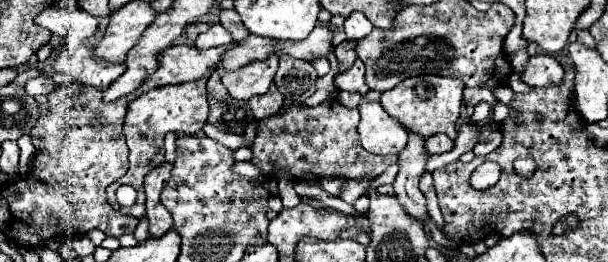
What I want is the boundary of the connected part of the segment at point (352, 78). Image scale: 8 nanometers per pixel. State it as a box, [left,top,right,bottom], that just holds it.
[334,60,370,96]

